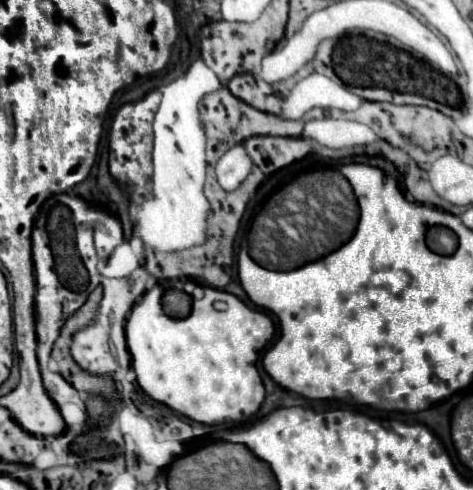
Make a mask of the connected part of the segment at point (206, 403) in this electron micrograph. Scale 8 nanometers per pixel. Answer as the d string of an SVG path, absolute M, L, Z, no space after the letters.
M163 284L147 290L125 324L131 366L141 390L155 402L201 424L241 422L253 416L265 398L255 360L273 336L271 318L211 286L203 286L203 298L193 298L187 318L173 318L161 306L163 292Z

